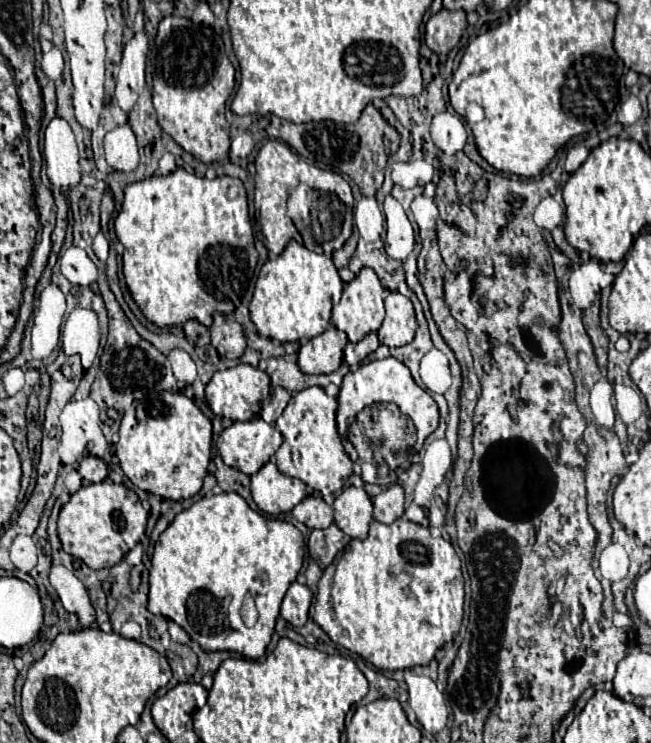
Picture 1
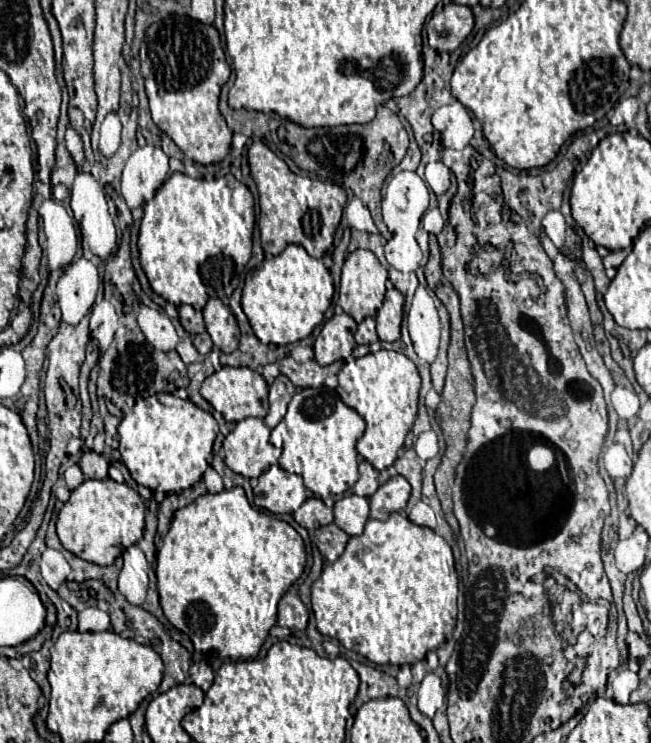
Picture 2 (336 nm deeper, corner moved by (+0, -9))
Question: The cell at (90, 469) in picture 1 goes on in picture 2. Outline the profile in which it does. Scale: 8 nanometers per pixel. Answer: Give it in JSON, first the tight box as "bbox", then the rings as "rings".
{"bbox":[79,451,109,479],"rings":[[[85,451],[79,461],[79,467],[87,479],[105,479],[109,461],[105,455],[99,455],[95,451]]]}

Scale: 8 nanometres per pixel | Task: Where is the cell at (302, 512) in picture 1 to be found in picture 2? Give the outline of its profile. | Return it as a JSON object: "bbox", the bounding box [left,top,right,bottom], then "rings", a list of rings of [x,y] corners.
{"bbox":[295,497,333,531],"rings":[[[317,497],[307,499],[295,513],[295,521],[307,531],[315,531],[321,525],[333,523],[333,511]]]}

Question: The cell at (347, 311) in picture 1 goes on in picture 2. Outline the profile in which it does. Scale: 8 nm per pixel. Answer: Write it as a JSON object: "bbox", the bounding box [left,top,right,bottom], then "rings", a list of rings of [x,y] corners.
{"bbox":[339,249,387,323],"rings":[[[355,249],[347,255],[341,273],[341,287],[339,287],[339,305],[345,313],[349,313],[357,323],[365,317],[375,317],[383,297],[385,297],[385,283],[387,283],[387,269],[381,267],[379,259],[369,249]]]}

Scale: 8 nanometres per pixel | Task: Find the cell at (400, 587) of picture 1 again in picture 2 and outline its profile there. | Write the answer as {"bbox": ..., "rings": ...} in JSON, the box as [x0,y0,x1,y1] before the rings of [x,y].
{"bbox":[311,513,459,665],"rings":[[[391,513],[387,521],[369,519],[367,525],[365,525],[365,531],[361,535],[349,539],[343,555],[337,561],[327,563],[323,567],[321,577],[311,585],[311,607],[313,607],[315,619],[317,619],[319,633],[325,635],[325,637],[329,635],[329,637],[337,639],[345,649],[361,653],[363,657],[367,657],[369,661],[373,661],[377,665],[385,665],[385,663],[391,663],[391,665],[409,663],[409,665],[413,665],[413,663],[425,659],[425,655],[429,651],[437,649],[447,639],[447,635],[455,629],[455,621],[457,621],[457,589],[459,589],[459,579],[457,579],[457,573],[455,573],[455,565],[453,565],[453,553],[451,553],[451,547],[447,545],[447,541],[441,535],[437,535],[433,529],[415,525],[413,521],[409,521],[409,517],[405,513]]]}

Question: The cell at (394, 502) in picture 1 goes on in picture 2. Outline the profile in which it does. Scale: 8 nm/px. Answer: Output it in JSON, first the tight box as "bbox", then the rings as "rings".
{"bbox":[371,475,411,521],"rings":[[[395,475],[387,479],[373,495],[371,495],[371,519],[385,521],[391,513],[403,511],[407,501],[409,501],[411,485],[407,483],[405,477]]]}

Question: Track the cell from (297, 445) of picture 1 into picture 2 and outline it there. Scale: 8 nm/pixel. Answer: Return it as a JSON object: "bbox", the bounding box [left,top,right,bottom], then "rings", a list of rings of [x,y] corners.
{"bbox":[270,387,363,499],"rings":[[[309,387],[293,395],[287,415],[271,431],[273,440],[270,440],[270,443],[283,451],[279,457],[279,465],[289,473],[301,475],[305,487],[325,499],[331,495],[343,495],[359,479],[355,445],[363,431],[363,417],[355,409],[347,407],[339,399],[335,389]]]}

